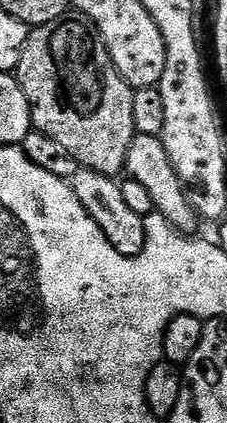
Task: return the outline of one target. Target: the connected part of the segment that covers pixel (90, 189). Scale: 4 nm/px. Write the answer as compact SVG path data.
M31 130L29 137L20 146L33 163L40 165L40 169L48 169L48 173L60 177L60 181L64 181L68 185L68 189L72 189L72 193L76 193L80 205L84 205L84 209L90 214L92 221L96 221L96 225L100 225L104 237L108 237L108 245L112 245L112 249L116 249L116 253L120 253L124 257L136 257L141 253L146 240L145 218L140 213L135 213L124 202L122 188L111 176L101 175L80 165L80 161L76 161L68 153L64 153L64 149L60 145L56 145L56 141L52 141L52 137L44 137L44 133L36 130Z

